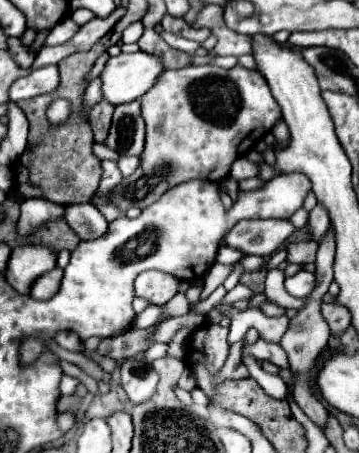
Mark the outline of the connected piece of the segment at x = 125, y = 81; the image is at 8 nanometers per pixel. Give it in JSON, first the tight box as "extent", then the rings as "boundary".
{"extent":[100,51,164,105],"boundary":[[[142,51],[110,57],[104,71],[100,73],[102,99],[112,105],[130,103],[142,97],[162,71],[164,65],[160,59]]]}

